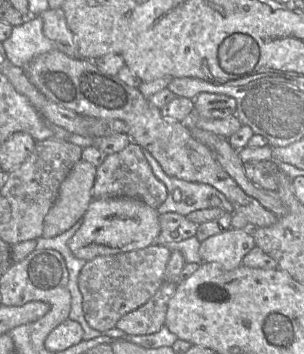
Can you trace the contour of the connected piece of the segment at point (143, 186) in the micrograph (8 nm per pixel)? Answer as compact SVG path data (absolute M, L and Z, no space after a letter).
M131 142L121 151L107 155L97 167L97 174L92 188L93 199L132 198L138 199L157 209L167 197L167 188L153 173L140 145Z

